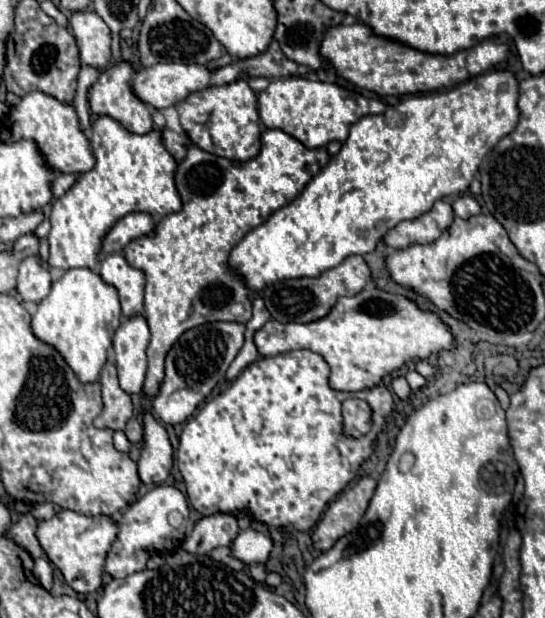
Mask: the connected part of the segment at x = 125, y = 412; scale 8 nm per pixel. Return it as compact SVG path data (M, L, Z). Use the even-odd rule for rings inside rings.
M111 358L105 362L99 380L103 388L103 412L95 420L95 426L123 430L127 420L133 416L133 402L131 402L131 396L121 390L115 362Z

